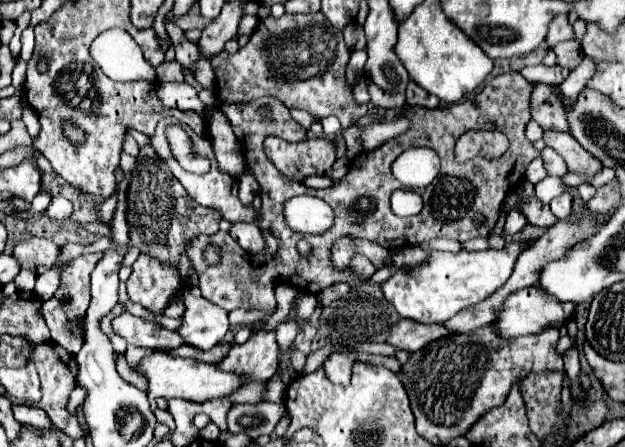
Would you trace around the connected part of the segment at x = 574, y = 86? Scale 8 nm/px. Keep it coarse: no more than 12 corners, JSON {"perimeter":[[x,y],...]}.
{"perimeter":[[586,58],[560,84],[566,100],[574,102],[578,92],[594,74],[594,64]]}

